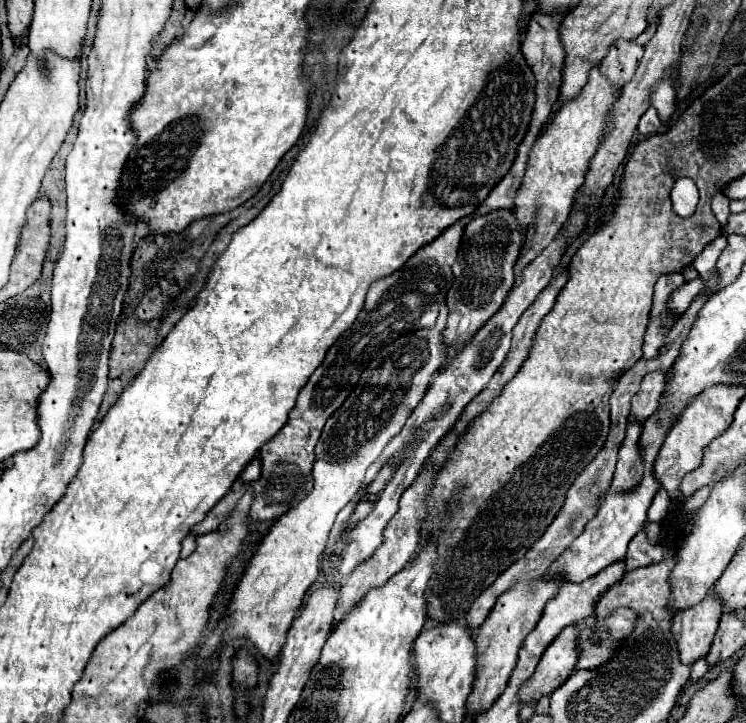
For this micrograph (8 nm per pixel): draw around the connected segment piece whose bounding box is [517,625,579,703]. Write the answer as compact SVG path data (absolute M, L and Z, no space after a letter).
M569 625L543 653L533 677L521 687L521 703L539 701L543 695L551 695L559 685L563 685L575 669L577 663L577 641L579 629Z

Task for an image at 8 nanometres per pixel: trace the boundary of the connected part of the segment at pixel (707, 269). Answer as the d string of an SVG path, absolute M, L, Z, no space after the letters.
M717 237L715 241L711 241L701 253L699 257L693 261L693 267L699 271L699 275L707 281L707 287L715 287L717 285L717 275L715 275L715 263L719 253L725 249L727 239L725 237Z

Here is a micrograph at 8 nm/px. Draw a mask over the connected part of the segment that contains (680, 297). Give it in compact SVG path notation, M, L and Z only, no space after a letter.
M701 277L681 285L681 289L677 289L677 293L673 293L673 297L669 297L669 305L673 305L673 313L677 313L677 317L679 317L683 313L683 309L687 309L701 295L703 287L705 287L705 281L701 281Z

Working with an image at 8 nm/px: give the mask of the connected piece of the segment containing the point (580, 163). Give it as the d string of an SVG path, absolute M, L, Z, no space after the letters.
M599 67L591 69L589 83L583 87L581 95L569 103L563 105L563 109L557 113L549 129L535 141L533 149L529 151L529 163L525 177L521 181L521 187L517 189L513 215L517 217L517 223L521 225L523 233L527 233L529 227L533 227L533 237L529 239L527 251L521 253L517 265L513 267L515 277L521 275L521 271L555 239L555 235L563 229L565 219L571 213L575 193L585 181L585 173L589 167L589 159L599 147L603 121L607 113L611 111L613 103L617 101L617 93L611 89L607 79L599 73Z

